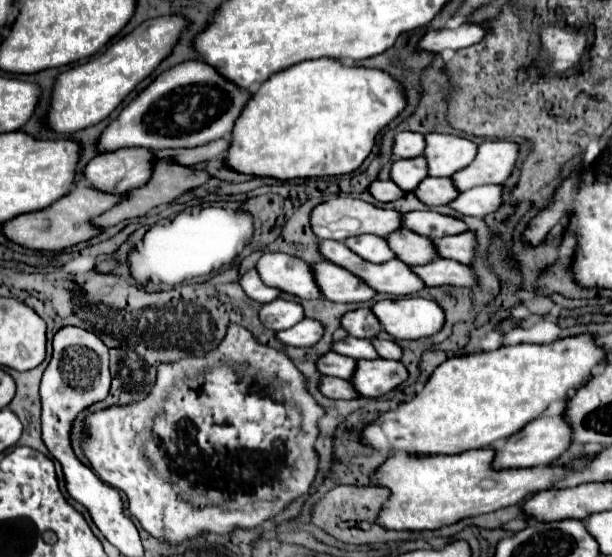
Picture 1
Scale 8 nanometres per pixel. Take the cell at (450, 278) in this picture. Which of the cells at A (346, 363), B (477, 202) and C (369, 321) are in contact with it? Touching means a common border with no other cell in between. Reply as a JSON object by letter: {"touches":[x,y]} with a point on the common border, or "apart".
{"A":"apart","B":"apart","C":"apart"}

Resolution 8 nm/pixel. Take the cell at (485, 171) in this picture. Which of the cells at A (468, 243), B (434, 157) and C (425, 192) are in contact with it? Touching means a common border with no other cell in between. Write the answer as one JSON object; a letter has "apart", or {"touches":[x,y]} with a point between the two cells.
{"A":"apart","B":{"touches":[469,164]},"C":{"touches":[455,184]}}

